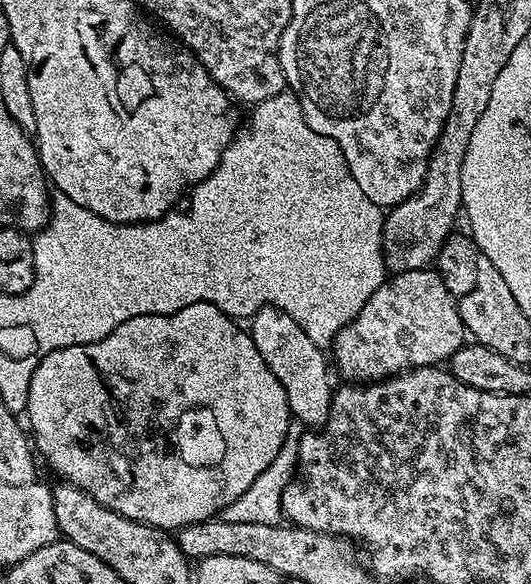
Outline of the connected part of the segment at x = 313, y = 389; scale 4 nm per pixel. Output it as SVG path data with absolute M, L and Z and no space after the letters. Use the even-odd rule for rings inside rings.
M261 308L259 312L254 313L249 317L248 331L252 342L256 342L256 350L260 350L260 358L264 358L264 362L268 362L272 374L276 374L276 378L280 378L280 386L284 386L284 394L288 398L291 417L305 426L325 424L330 413L332 395L330 372L326 369L327 353L318 348L316 342L312 342L312 338L308 338L308 334L304 334L304 330L300 330L300 326L296 326L295 320L288 318L288 314L284 314L284 310L279 308Z

